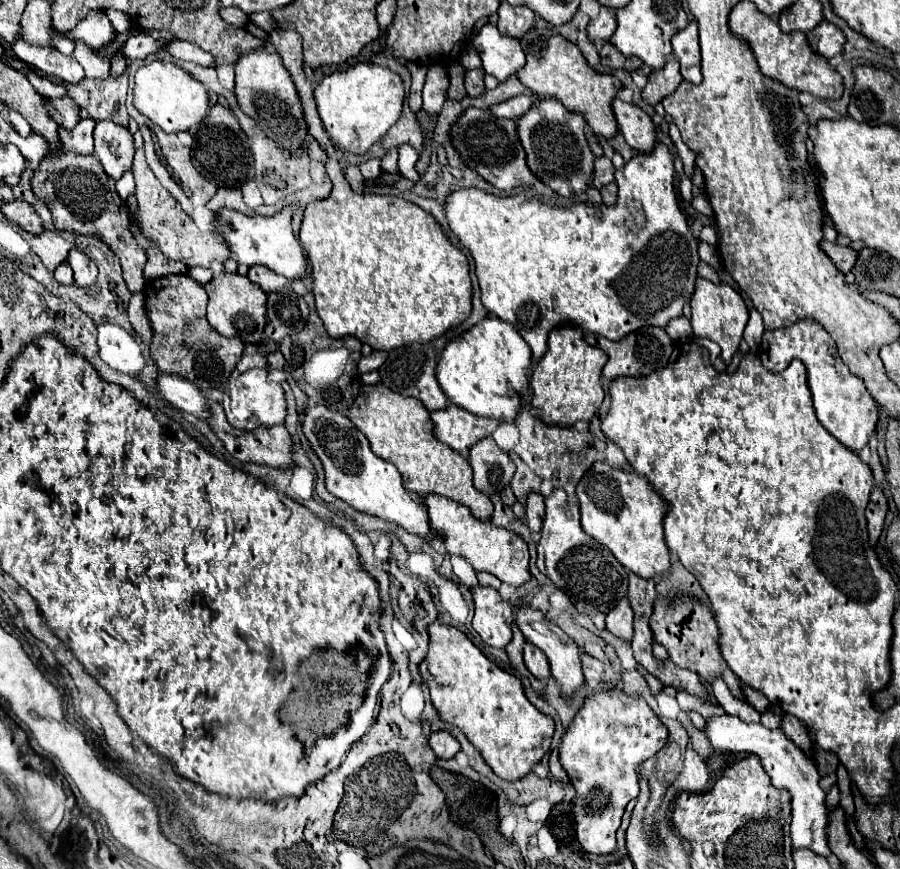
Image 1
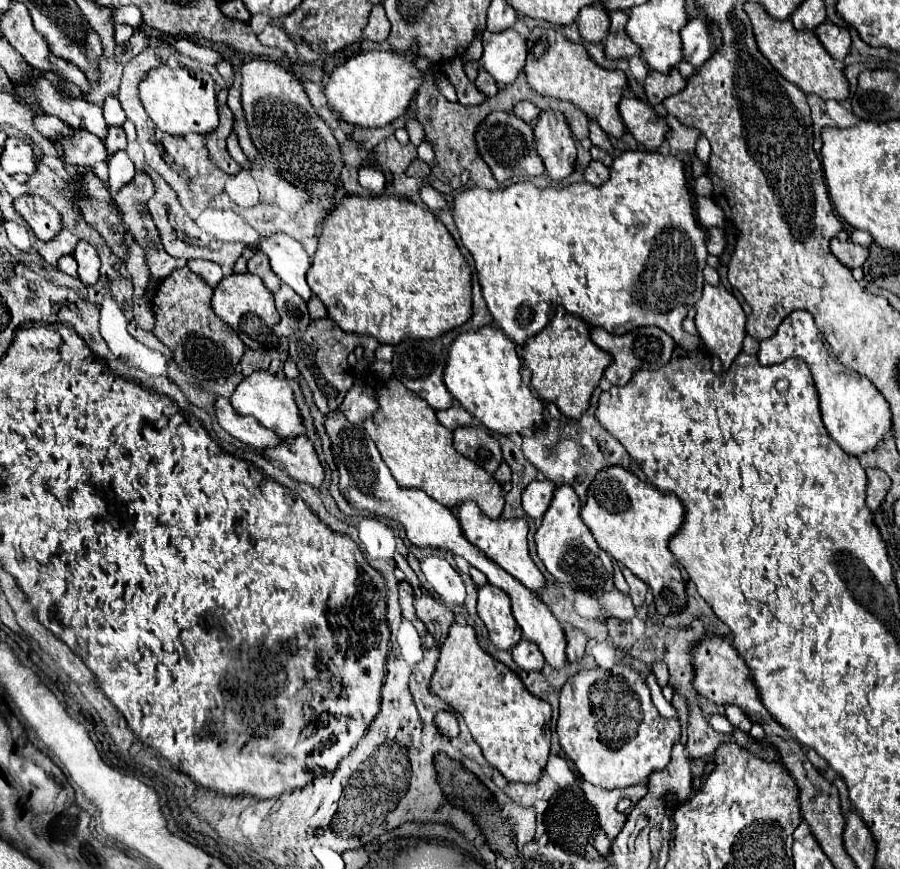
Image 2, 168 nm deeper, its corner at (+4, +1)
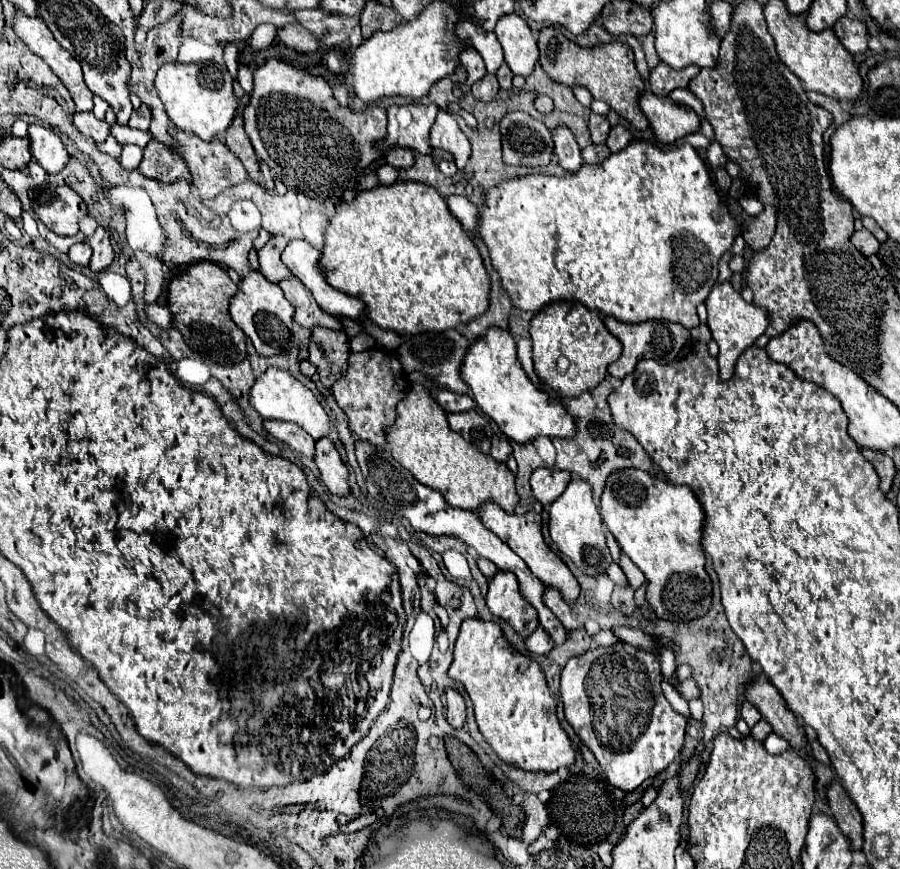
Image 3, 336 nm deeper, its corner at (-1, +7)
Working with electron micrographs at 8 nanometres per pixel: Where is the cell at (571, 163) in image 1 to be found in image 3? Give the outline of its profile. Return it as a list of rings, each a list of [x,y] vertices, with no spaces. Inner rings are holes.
[[[558,127],[552,139],[554,139],[554,153],[558,157],[558,163],[566,171],[578,171],[582,167],[582,153],[572,131],[568,127]]]

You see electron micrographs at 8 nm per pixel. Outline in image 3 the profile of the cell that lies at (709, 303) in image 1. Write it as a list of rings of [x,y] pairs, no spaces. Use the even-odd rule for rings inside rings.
[[[730,281],[718,283],[712,287],[708,299],[706,299],[706,309],[708,309],[708,326],[714,341],[720,347],[720,353],[717,355],[717,361],[720,363],[720,379],[728,381],[734,375],[734,367],[738,357],[754,345],[754,341],[764,335],[768,327],[768,311],[762,307],[756,307],[754,303],[746,303],[742,295],[732,287]]]

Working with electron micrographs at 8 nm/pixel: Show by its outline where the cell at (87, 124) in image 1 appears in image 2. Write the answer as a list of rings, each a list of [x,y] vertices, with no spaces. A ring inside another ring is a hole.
[[[75,131],[75,135],[57,137],[55,147],[63,151],[63,159],[71,165],[83,165],[93,167],[99,161],[105,161],[105,147],[103,141],[95,135],[89,135],[87,131]]]

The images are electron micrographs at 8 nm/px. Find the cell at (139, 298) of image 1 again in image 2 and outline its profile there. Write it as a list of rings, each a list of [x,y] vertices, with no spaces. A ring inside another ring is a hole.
[[[133,299],[133,317],[135,317],[137,325],[139,325],[143,331],[151,331],[151,329],[153,329],[155,317],[153,317],[151,305],[149,305],[145,299]]]

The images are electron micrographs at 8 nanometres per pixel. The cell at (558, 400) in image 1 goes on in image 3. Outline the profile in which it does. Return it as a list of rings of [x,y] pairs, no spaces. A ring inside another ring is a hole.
[[[554,301],[540,309],[530,321],[530,339],[536,375],[562,397],[578,397],[584,391],[592,391],[604,379],[608,365],[622,355],[622,343],[606,329],[602,315],[596,309],[588,309],[582,303],[574,301]]]

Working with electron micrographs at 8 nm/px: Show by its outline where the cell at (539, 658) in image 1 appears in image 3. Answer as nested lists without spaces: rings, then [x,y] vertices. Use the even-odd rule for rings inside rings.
[[[538,627],[538,629],[526,639],[526,647],[528,647],[528,651],[534,653],[534,655],[548,655],[550,649],[554,647],[554,641],[552,641],[552,637],[550,637],[542,627]]]

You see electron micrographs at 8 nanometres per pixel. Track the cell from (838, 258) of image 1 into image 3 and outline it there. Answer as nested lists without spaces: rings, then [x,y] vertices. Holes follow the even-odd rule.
[[[866,229],[856,231],[856,233],[852,235],[852,243],[854,243],[854,247],[858,247],[866,257],[876,255],[878,249],[880,249],[880,243],[876,241],[876,237],[874,237],[872,233],[868,233]]]

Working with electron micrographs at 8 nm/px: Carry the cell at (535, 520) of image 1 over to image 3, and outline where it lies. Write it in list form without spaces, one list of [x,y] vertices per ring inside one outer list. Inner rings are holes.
[[[538,467],[530,479],[532,491],[542,505],[550,505],[552,501],[556,501],[568,483],[570,473],[556,467]]]

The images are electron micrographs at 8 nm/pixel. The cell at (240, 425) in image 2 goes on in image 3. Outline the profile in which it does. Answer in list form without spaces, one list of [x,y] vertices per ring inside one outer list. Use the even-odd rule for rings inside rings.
[[[264,421],[264,427],[280,443],[284,443],[290,449],[298,451],[300,455],[314,457],[314,445],[316,445],[316,441],[302,427],[298,427],[294,423],[286,423],[286,421]]]

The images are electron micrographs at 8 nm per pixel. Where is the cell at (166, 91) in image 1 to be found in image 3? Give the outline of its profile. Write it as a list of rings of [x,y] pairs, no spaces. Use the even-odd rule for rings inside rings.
[[[166,63],[158,69],[154,83],[168,117],[178,129],[190,131],[204,141],[212,141],[218,133],[224,133],[230,127],[238,107],[238,99],[234,97],[232,77],[224,63]]]

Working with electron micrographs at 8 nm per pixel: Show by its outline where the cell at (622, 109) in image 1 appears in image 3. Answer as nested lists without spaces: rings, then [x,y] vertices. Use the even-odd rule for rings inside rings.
[[[646,91],[640,97],[640,109],[650,119],[650,127],[662,143],[672,145],[700,129],[700,117],[690,107],[680,105],[670,97],[658,97]]]

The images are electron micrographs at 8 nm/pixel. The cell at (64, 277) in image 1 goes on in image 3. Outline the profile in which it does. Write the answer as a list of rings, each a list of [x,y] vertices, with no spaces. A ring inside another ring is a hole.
[[[80,241],[80,243],[76,243],[76,245],[68,251],[68,257],[70,257],[70,261],[76,263],[76,265],[88,265],[88,263],[90,263],[90,257],[92,257],[92,249],[90,249],[90,245],[88,245],[86,241]]]

